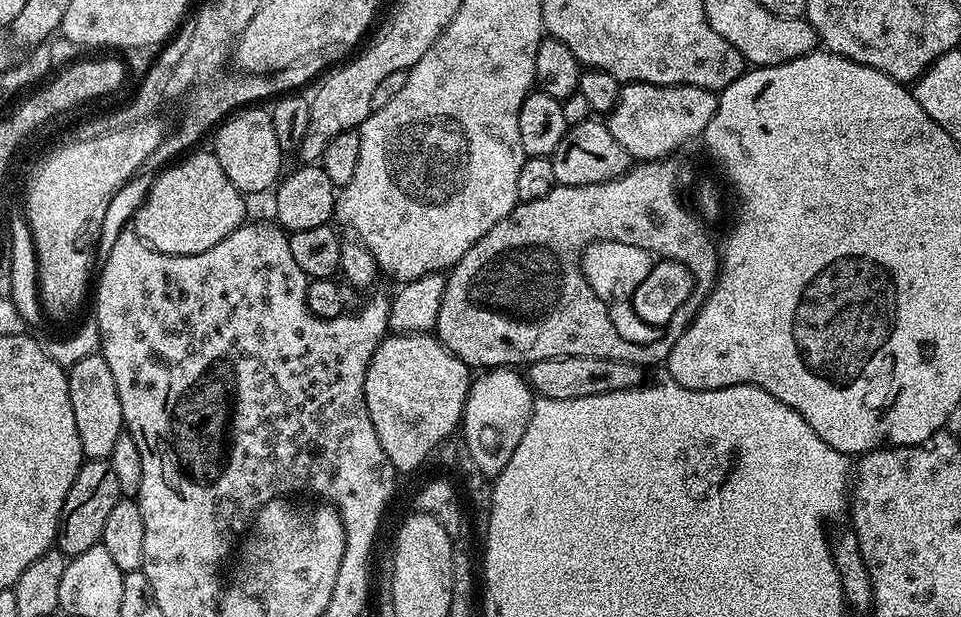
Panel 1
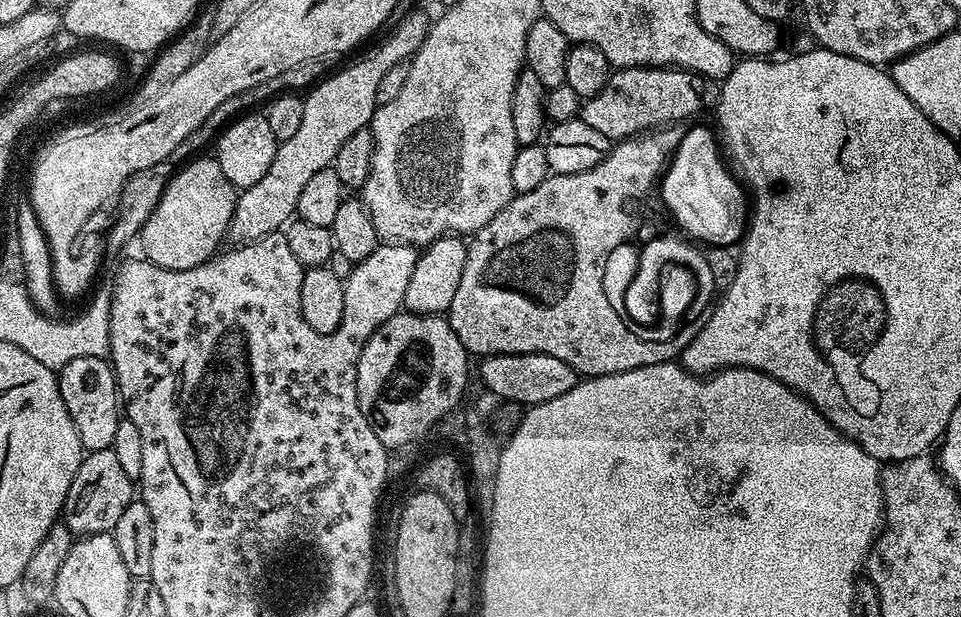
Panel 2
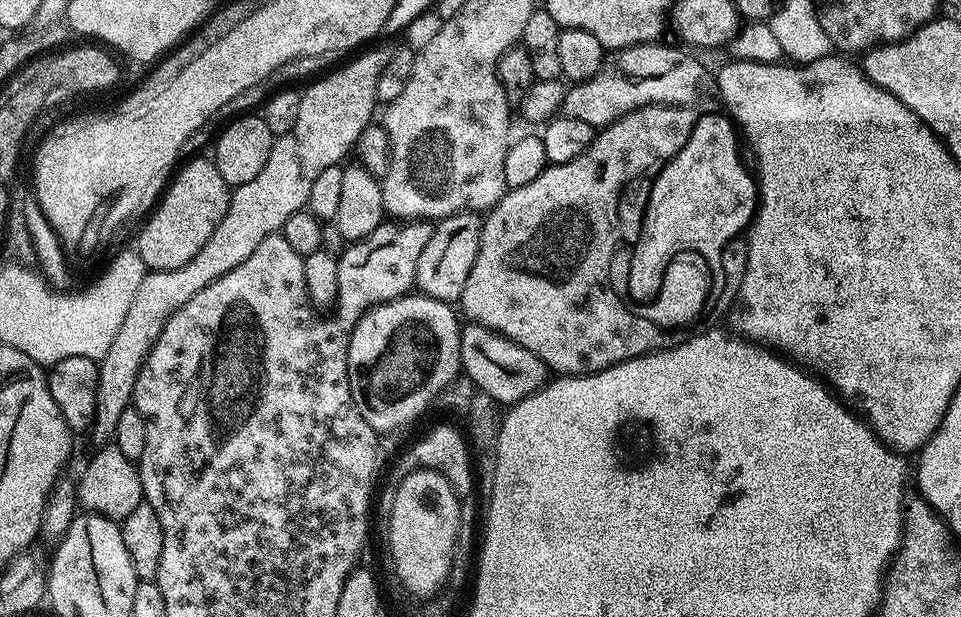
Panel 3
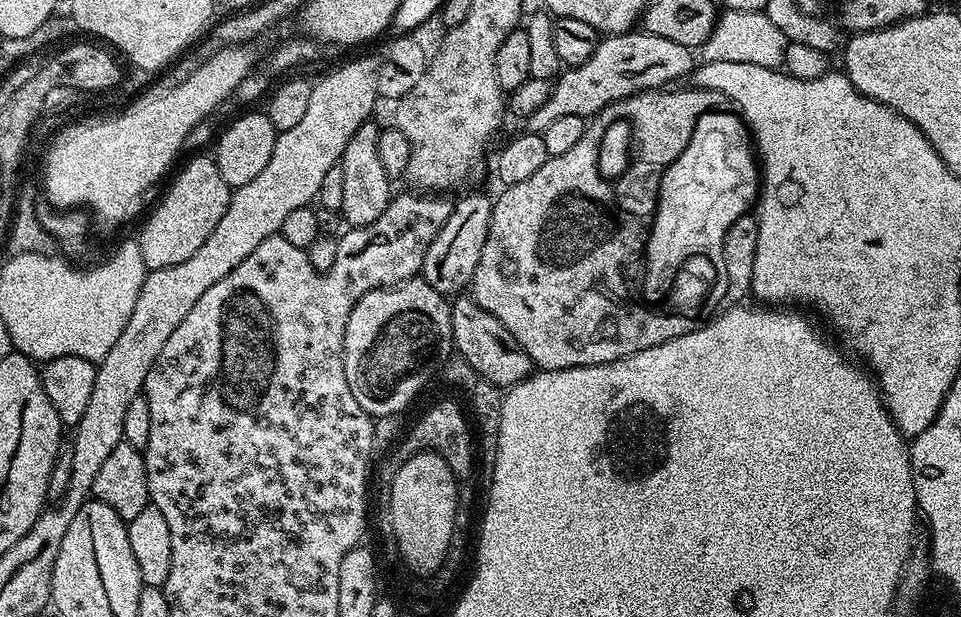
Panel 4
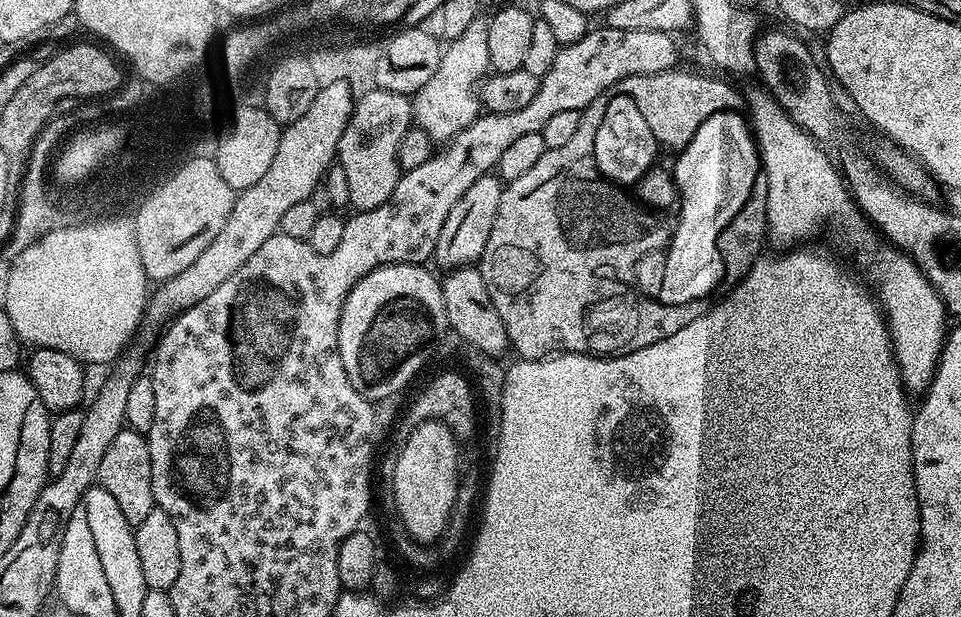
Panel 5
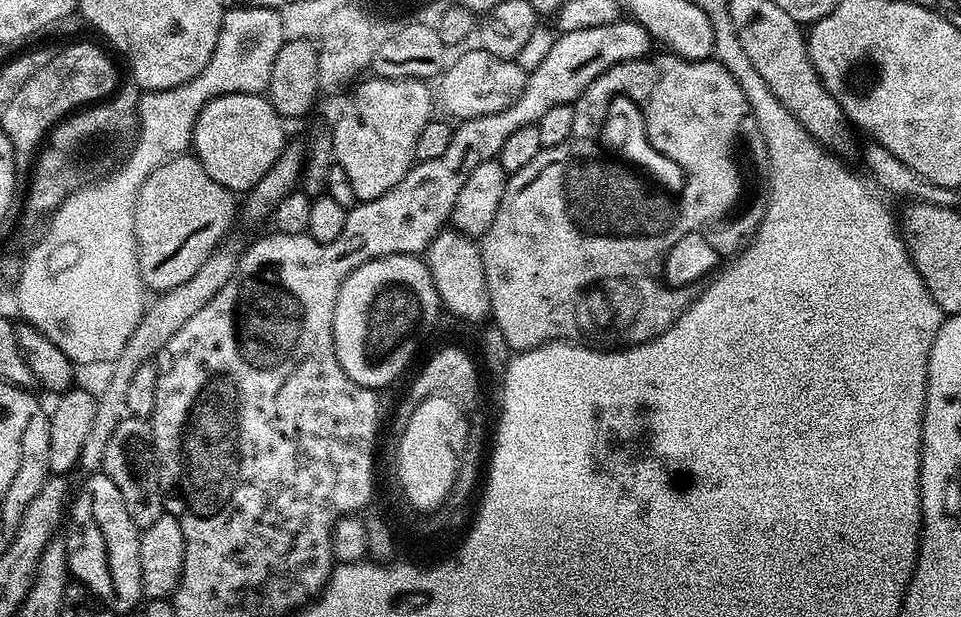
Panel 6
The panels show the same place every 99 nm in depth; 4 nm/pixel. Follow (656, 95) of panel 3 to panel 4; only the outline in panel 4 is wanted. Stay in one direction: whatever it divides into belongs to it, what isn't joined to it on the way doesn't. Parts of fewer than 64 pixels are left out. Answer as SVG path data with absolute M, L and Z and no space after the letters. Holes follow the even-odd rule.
M633 30L605 35L601 39L600 45L594 50L594 54L590 54L590 58L586 58L586 62L565 67L560 75L556 77L552 84L550 98L546 98L546 102L542 102L542 106L538 106L538 110L534 110L534 114L526 117L527 131L543 134L546 126L550 126L550 122L556 121L557 118L567 118L569 114L591 118L606 106L610 106L627 96L675 85L680 82L675 82L675 80L680 80L688 71L688 75L693 71L692 56L694 56L693 49L678 46L678 42L670 42L670 38L662 38L658 34L647 30Z

